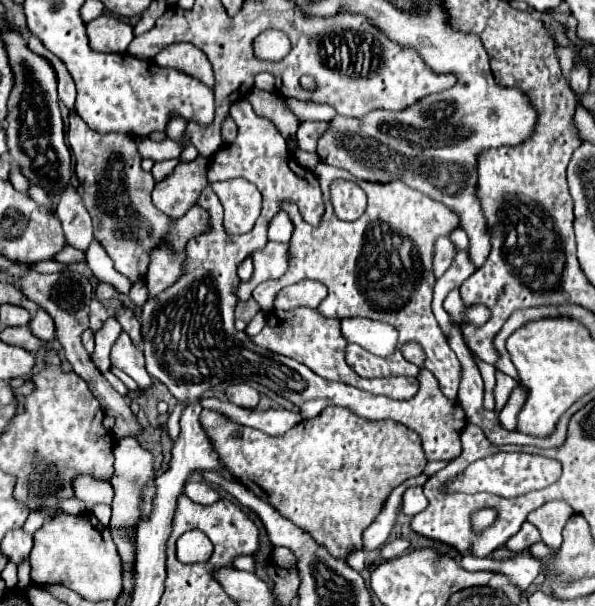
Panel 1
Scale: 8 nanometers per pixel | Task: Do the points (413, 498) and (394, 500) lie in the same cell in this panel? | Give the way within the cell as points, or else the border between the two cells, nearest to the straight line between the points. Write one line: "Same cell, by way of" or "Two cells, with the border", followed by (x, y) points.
Two cells, with the border (400, 510), (404, 490), (407, 490), (408, 486), (422, 486)

